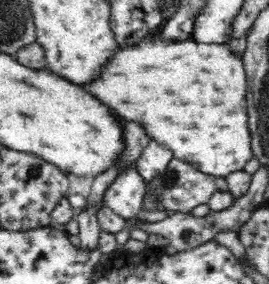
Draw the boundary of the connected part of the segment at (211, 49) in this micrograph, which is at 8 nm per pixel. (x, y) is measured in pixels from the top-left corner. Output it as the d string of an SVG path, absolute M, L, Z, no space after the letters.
M150 35L140 39L140 43L136 43L136 45L130 45L129 48L120 46L118 51L112 55L110 63L104 66L101 72L94 81L90 81L90 83L86 83L83 86L84 90L96 95L98 100L102 101L122 121L136 121L140 127L144 127L148 137L151 140L158 141L160 145L164 145L166 149L172 151L175 159L193 164L202 173L216 178L226 177L234 171L244 170L246 163L253 158L252 147L250 147L250 133L248 133L248 115L246 115L246 72L242 64L242 55L232 54L228 45L196 43L192 39L170 42L161 39L160 36Z

